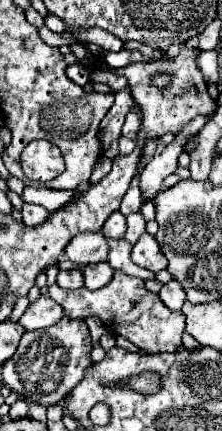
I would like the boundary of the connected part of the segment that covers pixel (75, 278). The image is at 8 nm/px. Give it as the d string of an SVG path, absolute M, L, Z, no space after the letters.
M79 269L59 271L57 285L63 289L79 289L79 287L83 287L83 273Z

